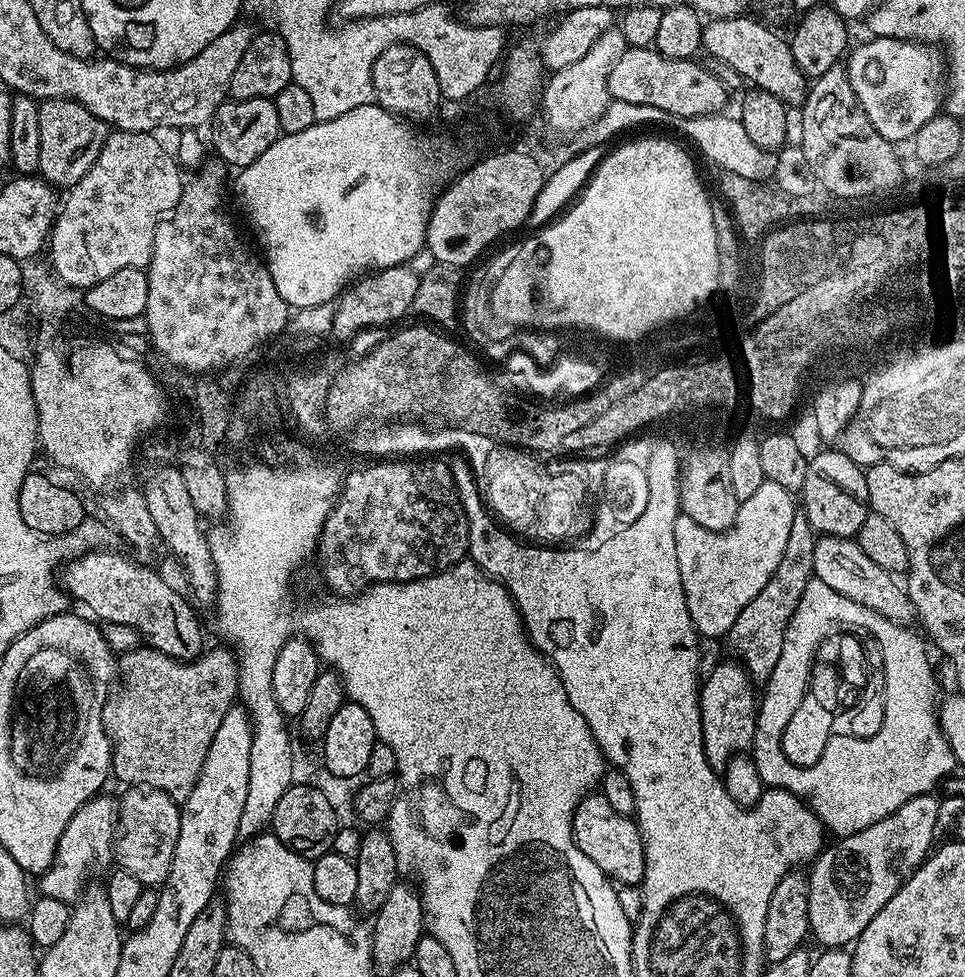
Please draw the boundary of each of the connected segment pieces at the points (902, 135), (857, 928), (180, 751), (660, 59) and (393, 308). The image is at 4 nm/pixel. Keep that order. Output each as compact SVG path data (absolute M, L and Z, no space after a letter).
M885 36L868 38L865 44L855 48L856 45L847 57L846 67L850 86L854 86L854 94L858 94L866 118L870 118L882 138L893 142L911 141L918 130L941 111L940 75L946 72L941 53L919 42Z
M935 795L910 798L894 814L858 830L853 836L841 836L821 851L808 872L810 902L808 931L811 939L824 948L848 948L870 926L870 918L894 898L900 885L928 859L936 836L940 804Z
M151 646L135 648L119 657L118 687L104 704L102 726L110 745L111 775L117 776L124 786L162 790L177 802L185 800L190 790L194 790L198 774L202 774L202 766L210 754L210 742L214 742L222 718L226 718L240 695L237 653L231 647L219 647L209 647L196 660L175 660Z
M628 47L614 62L614 70L610 70L608 94L612 100L638 103L642 106L658 107L668 118L681 116L687 121L695 116L723 113L724 103L730 92L723 82L708 70L703 63L695 59L668 60L655 47Z
M408 266L381 268L378 272L359 277L335 301L331 335L348 342L360 332L380 330L383 324L392 324L402 319L404 315L409 315L419 285L420 276Z

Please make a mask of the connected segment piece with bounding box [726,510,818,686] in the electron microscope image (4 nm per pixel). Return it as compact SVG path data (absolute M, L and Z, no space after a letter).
M798 510L790 526L790 538L786 538L786 550L782 550L782 558L778 561L778 570L770 574L770 582L758 590L758 595L746 605L746 610L738 614L734 626L730 626L726 643L737 652L735 655L739 663L743 664L757 685L767 684L770 674L774 674L774 666L778 666L778 658L782 658L786 626L794 610L798 610L798 602L806 586L814 579L812 567L817 539L817 533L812 531L803 511Z

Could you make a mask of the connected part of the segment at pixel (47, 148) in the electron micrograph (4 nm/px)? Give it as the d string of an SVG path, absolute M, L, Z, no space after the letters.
M46 100L38 110L40 128L40 167L39 175L49 184L60 190L67 190L78 183L94 166L94 158L102 150L110 134L108 125L104 124L86 106L73 100Z

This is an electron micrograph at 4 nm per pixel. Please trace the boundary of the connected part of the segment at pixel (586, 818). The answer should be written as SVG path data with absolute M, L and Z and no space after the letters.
M589 794L581 800L572 816L572 836L578 850L586 854L617 885L639 885L644 878L644 843L640 826L632 816L623 816L606 802L602 794Z

